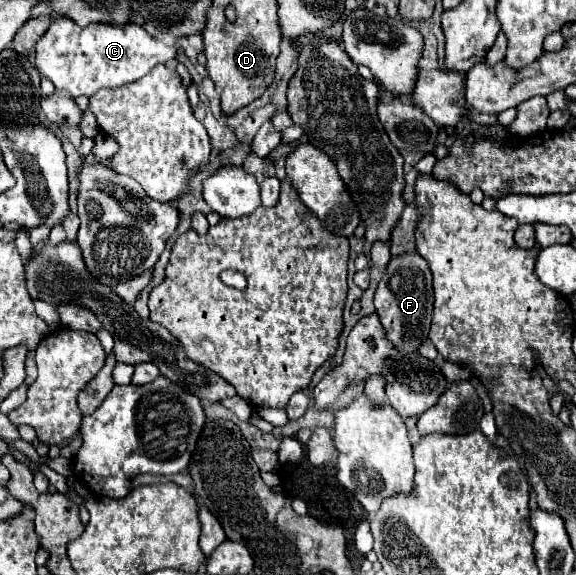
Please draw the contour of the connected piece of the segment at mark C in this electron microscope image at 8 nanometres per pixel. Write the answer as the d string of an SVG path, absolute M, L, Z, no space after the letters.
M57 18L51 22L47 34L37 42L37 54L33 58L35 68L47 76L49 80L53 80L55 88L59 90L67 90L73 98L85 94L85 96L93 96L97 90L101 88L117 88L129 82L135 82L139 78L143 78L153 66L157 64L167 64L171 60L175 60L175 46L167 46L159 40L155 40L151 34L147 34L147 30L143 26L137 24L125 24L125 26L115 26L115 24L89 24L85 28L77 26L73 20L69 18Z

